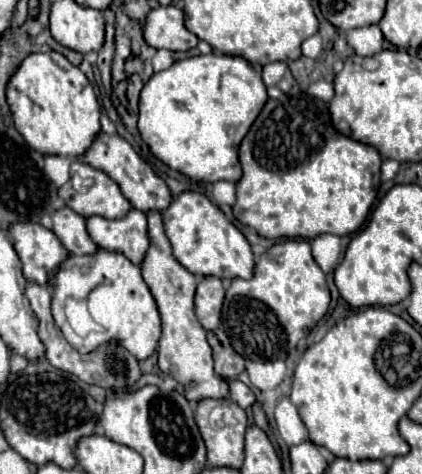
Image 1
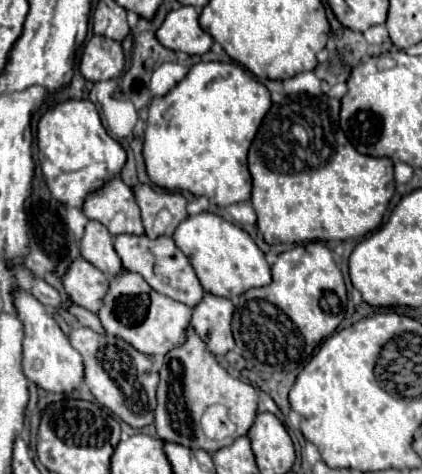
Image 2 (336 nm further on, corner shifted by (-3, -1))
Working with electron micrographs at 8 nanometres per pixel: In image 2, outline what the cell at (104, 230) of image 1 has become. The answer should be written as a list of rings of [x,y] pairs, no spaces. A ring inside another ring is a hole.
[[[117,235],[113,239],[115,251],[123,261],[123,267],[127,271],[139,273],[157,293],[163,293],[175,301],[181,301],[189,307],[195,307],[205,291],[189,263],[189,259],[185,257],[185,253],[173,243],[173,237],[157,237],[157,239],[149,239],[147,235]]]

